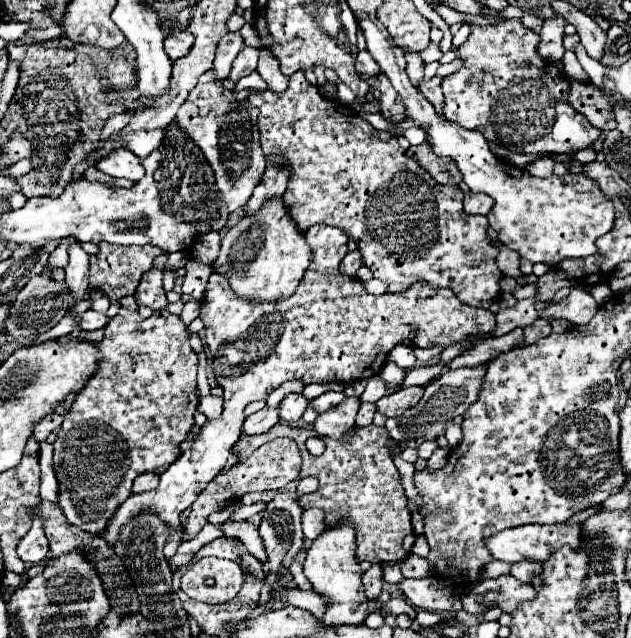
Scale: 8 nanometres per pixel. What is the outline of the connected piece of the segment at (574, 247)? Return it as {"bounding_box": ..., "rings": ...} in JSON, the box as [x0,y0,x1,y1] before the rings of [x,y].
{"bounding_box":[359,17,613,267],"rings":[[[361,17],[359,25],[367,39],[367,51],[387,75],[395,91],[401,95],[407,121],[421,125],[435,155],[455,159],[459,171],[463,173],[463,181],[471,191],[483,191],[495,201],[487,219],[503,245],[517,251],[521,259],[531,263],[545,263],[549,267],[557,265],[565,257],[585,257],[595,253],[595,239],[613,227],[613,205],[609,205],[609,199],[603,197],[593,179],[585,179],[585,175],[573,173],[565,177],[551,175],[547,179],[539,179],[525,173],[521,167],[497,159],[489,151],[487,139],[481,133],[463,129],[439,115],[435,107],[423,97],[423,93],[411,85],[405,73],[403,51],[393,45],[393,39],[389,37],[387,29],[383,29],[379,19]]]}

